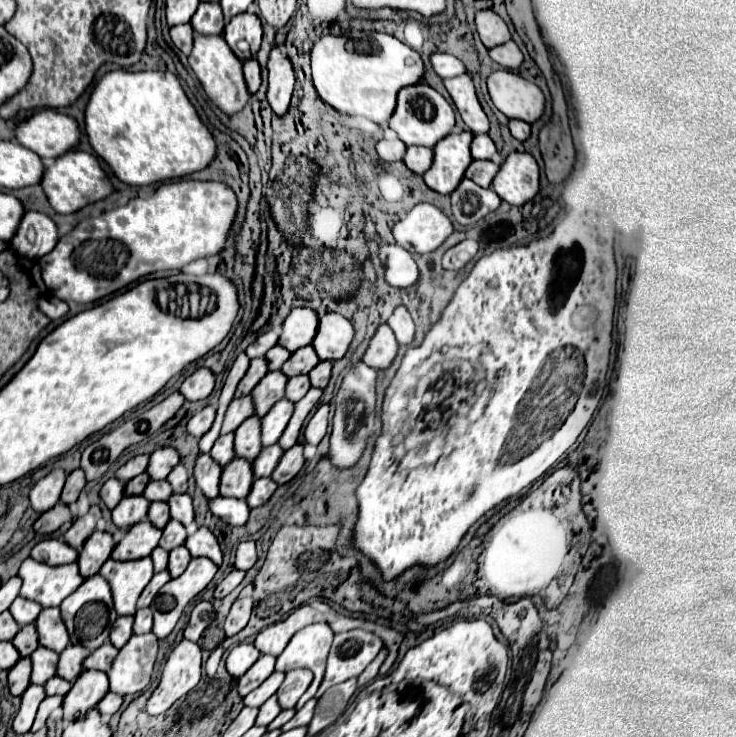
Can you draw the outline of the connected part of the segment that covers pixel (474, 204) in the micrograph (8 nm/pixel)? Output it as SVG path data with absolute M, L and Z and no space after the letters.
M463 179L457 185L457 191L453 191L449 197L453 217L461 225L477 223L481 217L495 211L501 203L501 199L493 189L483 189L469 179Z

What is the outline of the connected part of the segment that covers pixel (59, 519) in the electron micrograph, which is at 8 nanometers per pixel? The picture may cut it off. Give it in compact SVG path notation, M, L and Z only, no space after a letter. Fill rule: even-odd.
M57 503L55 507L51 507L49 511L39 515L39 519L35 521L33 529L35 529L37 535L51 535L63 523L69 523L69 521L71 521L71 513L69 513L67 505L65 503Z

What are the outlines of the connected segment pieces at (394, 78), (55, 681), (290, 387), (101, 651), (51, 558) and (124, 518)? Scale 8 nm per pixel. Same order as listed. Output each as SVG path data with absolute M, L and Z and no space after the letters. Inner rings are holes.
M345 31L341 35L323 35L311 49L313 83L319 97L337 111L361 115L377 125L387 125L393 113L397 91L423 77L419 53L387 33Z
M55 675L55 677L51 677L43 687L45 687L45 693L47 693L47 695L65 695L65 693L69 691L71 683Z
M307 375L289 377L289 381L285 385L285 397L295 403L295 401L299 401L307 393L309 387L311 387L311 383L309 383L309 377Z
M105 641L99 649L95 649L95 651L91 651L89 653L89 657L85 657L83 661L83 667L85 669L99 669L99 671L107 671L109 669L109 663L113 661L113 655L117 655L117 649L109 643L109 641Z
M43 539L31 549L31 557L47 565L65 565L77 561L77 551L59 539Z
M141 495L135 497L123 497L115 509L111 509L111 517L113 523L121 529L139 523L141 519L145 519L145 509L149 507L147 499L141 499Z

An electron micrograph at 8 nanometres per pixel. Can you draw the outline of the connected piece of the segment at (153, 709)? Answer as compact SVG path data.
M183 639L165 659L161 681L145 703L149 715L165 713L179 697L189 693L201 679L201 647Z

